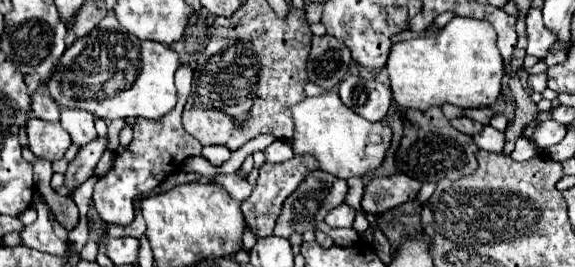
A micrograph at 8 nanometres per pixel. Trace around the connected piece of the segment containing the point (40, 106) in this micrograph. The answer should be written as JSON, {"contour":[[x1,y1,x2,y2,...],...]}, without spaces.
{"contour":[[31,94,33,102,33,114,35,118,41,118,45,122,59,122,59,106,55,104,55,100,51,100,51,96,43,96,43,94]]}

